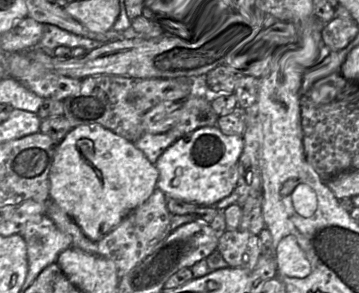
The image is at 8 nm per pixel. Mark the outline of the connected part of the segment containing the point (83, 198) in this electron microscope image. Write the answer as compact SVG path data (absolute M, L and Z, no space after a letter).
M100 124L72 128L59 143L49 173L49 199L63 209L92 241L99 241L157 188L159 172L134 144Z

